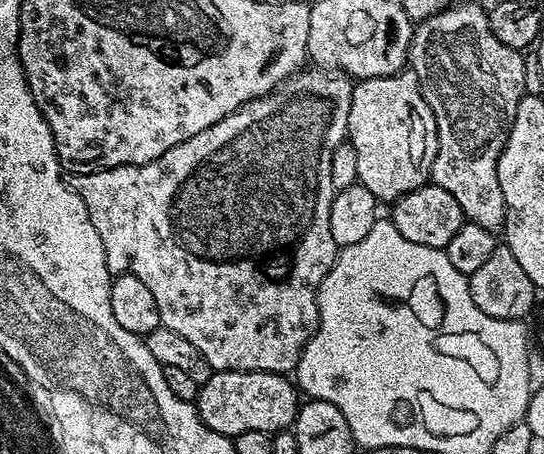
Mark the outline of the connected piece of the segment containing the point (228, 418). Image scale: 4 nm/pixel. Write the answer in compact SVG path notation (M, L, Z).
M217 371L199 388L197 410L201 421L221 433L234 437L241 433L286 431L292 426L301 406L301 395L287 375L268 371Z

